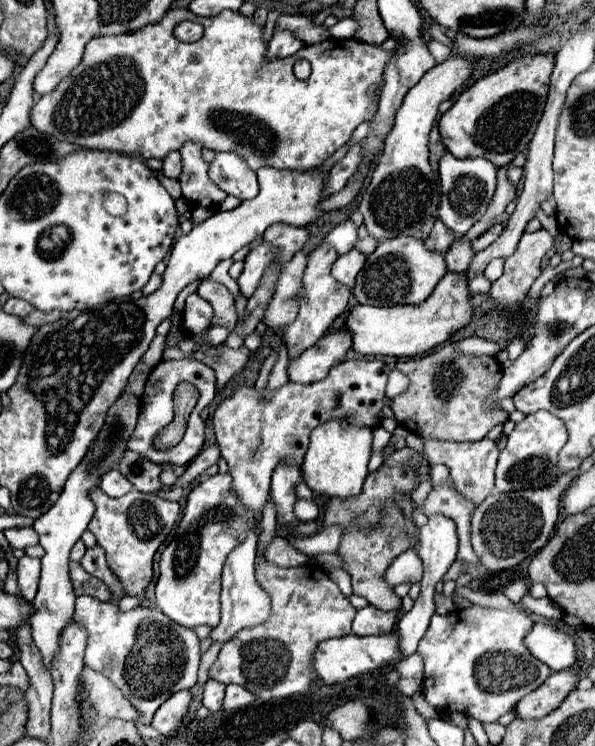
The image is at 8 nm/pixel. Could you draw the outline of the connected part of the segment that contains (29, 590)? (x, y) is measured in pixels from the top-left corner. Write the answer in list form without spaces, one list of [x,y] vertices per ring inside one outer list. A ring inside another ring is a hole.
[[[23,556],[17,562],[17,576],[19,576],[19,592],[25,600],[33,600],[39,584],[39,572],[41,572],[41,560]]]

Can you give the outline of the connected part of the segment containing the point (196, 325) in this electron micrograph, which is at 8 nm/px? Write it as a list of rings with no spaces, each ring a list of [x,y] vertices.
[[[197,292],[187,296],[183,318],[189,334],[193,336],[203,334],[211,326],[211,316],[213,316],[213,308],[207,304],[207,300],[203,300]]]

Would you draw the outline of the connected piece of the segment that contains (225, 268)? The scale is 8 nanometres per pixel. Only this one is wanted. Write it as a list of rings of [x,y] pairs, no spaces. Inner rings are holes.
[[[229,258],[229,260],[221,260],[219,264],[217,264],[217,268],[211,272],[211,280],[215,280],[215,282],[219,282],[219,284],[223,284],[223,286],[227,286],[227,290],[233,294],[233,296],[239,296],[239,286],[237,286],[237,282],[229,276],[229,266],[233,264],[233,260]]]

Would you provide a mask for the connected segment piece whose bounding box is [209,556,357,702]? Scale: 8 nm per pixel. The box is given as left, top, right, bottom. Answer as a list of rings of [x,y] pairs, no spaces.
[[[257,556],[255,570],[257,582],[273,600],[271,618],[261,626],[237,632],[237,636],[221,648],[219,658],[209,668],[209,678],[239,684],[265,702],[307,694],[315,682],[313,654],[317,644],[351,634],[351,622],[357,610],[317,564],[281,568]]]

